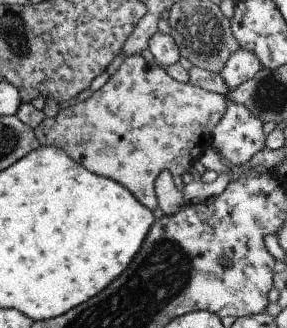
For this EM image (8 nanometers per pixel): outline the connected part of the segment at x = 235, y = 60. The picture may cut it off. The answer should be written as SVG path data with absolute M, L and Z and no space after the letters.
M239 47L233 54L230 54L218 74L228 86L228 89L232 90L252 79L261 69L256 56L252 52Z

